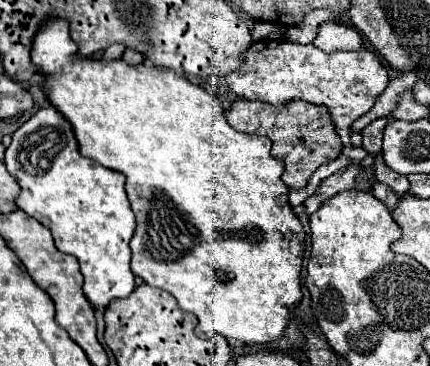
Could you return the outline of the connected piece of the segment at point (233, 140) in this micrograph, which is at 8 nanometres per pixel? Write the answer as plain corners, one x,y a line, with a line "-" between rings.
50,17
42,23
42,27
36,31
32,39
32,53
30,53
32,63
38,67
38,73
42,75
42,91
48,97
50,103
54,103
54,109
70,121
76,141
78,141
78,151
84,157
94,159
96,163
120,171
126,177
126,191
128,199
132,203
132,211
136,215
136,231
130,241
132,249
132,271
136,277
140,277
146,285
158,287
174,295
180,303
180,307
188,313
194,313
198,317
198,333
202,337
212,337
212,335
224,335
226,339
238,339
244,343
268,343
278,337
282,337
288,321
292,307
300,301
302,291
300,291
300,269
302,269
302,259
304,259
304,227
298,221
298,217
292,213
292,207
288,203
288,187
282,183
282,171
284,163
276,161
270,155
272,143
266,137
256,137
256,135
242,135
234,131
226,117
224,109
220,107
218,98
204,91
198,85
192,85
188,79
178,77
172,69
156,67
156,65
136,65
130,67
122,59
114,61
98,61
98,59
86,59
78,55
76,43
70,39
70,23
68,19
62,17

